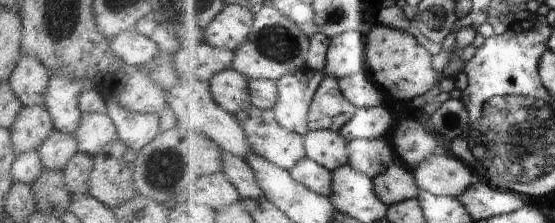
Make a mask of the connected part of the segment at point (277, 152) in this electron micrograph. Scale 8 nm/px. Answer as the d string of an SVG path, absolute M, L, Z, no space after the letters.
M257 107L251 108L251 112L241 112L238 119L253 153L268 158L273 164L288 171L307 158L306 137L285 128L274 109Z

